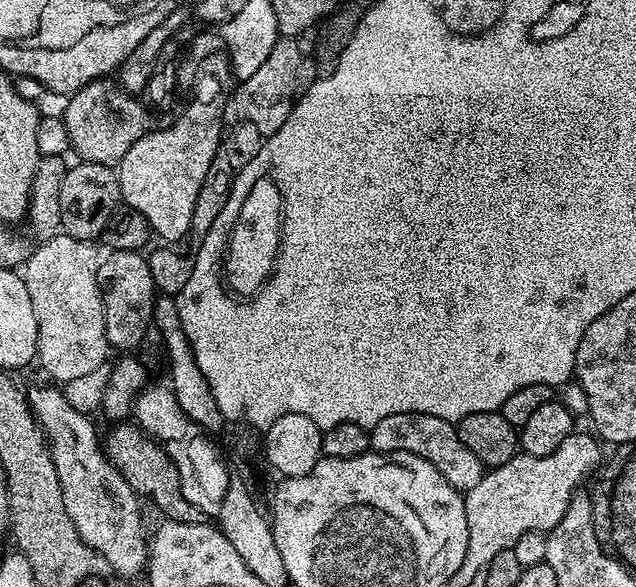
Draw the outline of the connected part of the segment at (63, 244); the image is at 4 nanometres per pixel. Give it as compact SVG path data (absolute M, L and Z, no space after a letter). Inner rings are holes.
M57 234L37 243L22 265L26 291L30 293L30 302L34 306L34 318L38 318L36 360L44 367L46 375L53 376L48 378L57 380L56 382L82 378L85 374L90 374L90 370L98 370L98 366L109 359L110 345L106 338L106 318L98 282L102 256L101 253L96 253L96 247L95 243Z

